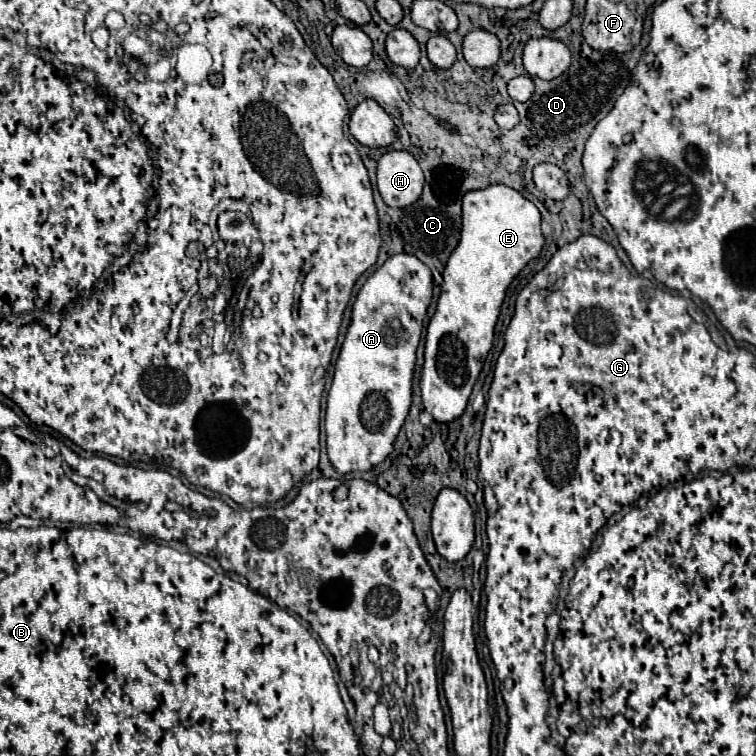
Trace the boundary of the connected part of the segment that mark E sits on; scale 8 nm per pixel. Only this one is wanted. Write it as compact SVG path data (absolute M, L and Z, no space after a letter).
M495 184L483 190L467 192L463 196L461 240L445 266L439 304L427 326L427 336L425 336L425 364L421 374L421 392L423 392L425 410L431 412L437 422L453 422L465 412L473 384L483 368L487 352L491 350L493 330L507 288L513 282L513 278L527 266L527 262L537 258L543 250L545 238L541 234L539 224L541 224L541 214L537 206L509 186Z

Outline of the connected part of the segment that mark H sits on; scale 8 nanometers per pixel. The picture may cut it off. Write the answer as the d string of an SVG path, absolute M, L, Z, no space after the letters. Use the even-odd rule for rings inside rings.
M393 150L381 156L377 164L377 188L387 206L411 206L421 196L423 184L423 170L409 152Z

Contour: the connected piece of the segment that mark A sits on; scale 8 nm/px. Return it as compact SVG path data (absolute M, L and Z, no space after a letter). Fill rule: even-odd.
M411 254L391 256L367 282L361 286L353 304L353 318L347 330L341 354L335 362L333 384L327 394L327 456L339 476L357 470L371 470L379 466L393 450L393 442L409 414L413 370L417 360L417 346L423 332L423 318L433 300L433 276L431 270L415 260Z

